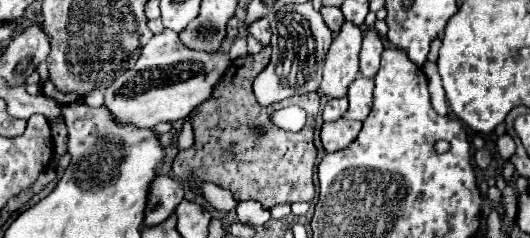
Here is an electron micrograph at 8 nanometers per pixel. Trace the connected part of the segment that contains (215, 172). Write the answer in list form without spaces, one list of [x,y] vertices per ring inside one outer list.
[[[264,46],[258,54],[246,54],[242,58],[232,60],[224,82],[216,88],[216,94],[212,100],[212,106],[198,106],[198,114],[192,116],[194,126],[194,146],[188,150],[178,152],[174,160],[174,174],[188,182],[194,192],[200,192],[200,182],[214,182],[224,190],[230,190],[236,200],[256,200],[264,208],[272,208],[276,204],[292,204],[292,202],[312,202],[314,198],[314,182],[312,182],[312,168],[316,162],[316,146],[312,142],[312,130],[314,130],[314,118],[320,110],[320,96],[318,92],[308,92],[302,96],[296,96],[296,106],[302,106],[308,112],[308,120],[300,132],[284,132],[280,128],[274,128],[270,124],[270,108],[264,108],[256,102],[256,96],[252,92],[252,80],[266,68],[270,62],[270,46]]]

